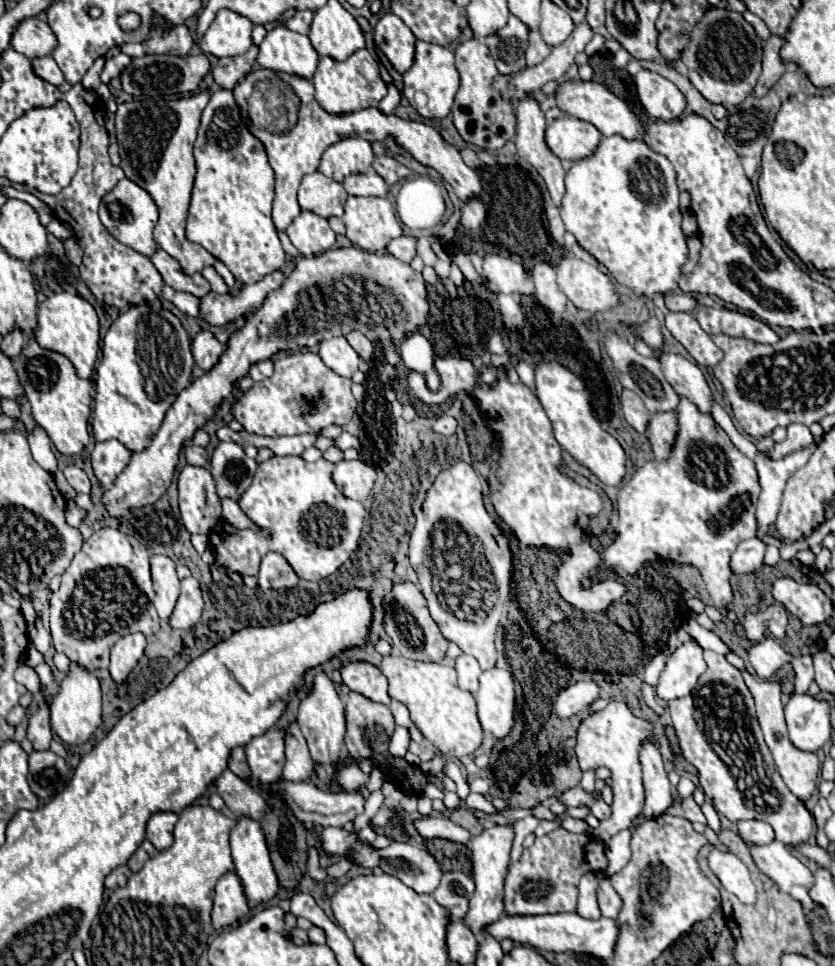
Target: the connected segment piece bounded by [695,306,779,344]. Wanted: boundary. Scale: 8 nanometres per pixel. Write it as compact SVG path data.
M699 306L695 310L695 318L707 334L723 332L729 336L743 336L759 344L775 344L779 340L779 336L765 322L735 310Z

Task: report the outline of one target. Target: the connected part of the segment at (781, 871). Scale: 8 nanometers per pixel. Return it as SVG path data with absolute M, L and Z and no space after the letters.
M783 842L773 844L749 844L749 852L753 856L753 862L761 872L765 872L773 882L779 884L779 888L793 898L797 898L805 912L813 910L815 904L811 902L807 890L813 884L813 874L787 850Z

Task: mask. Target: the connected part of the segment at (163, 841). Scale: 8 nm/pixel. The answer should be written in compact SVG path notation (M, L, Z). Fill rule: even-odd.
M157 812L147 822L147 838L157 850L165 850L173 842L173 828L179 820L175 812Z

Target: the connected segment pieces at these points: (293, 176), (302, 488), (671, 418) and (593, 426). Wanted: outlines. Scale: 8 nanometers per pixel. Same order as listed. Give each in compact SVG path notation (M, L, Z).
M260 69L251 72L243 80L239 82L233 91L234 98L240 108L241 116L247 116L248 104L247 100L253 92L255 82L265 80L265 78L279 78L283 82L287 82L297 96L301 98L301 112L299 112L299 120L297 126L289 132L289 134L281 134L281 136L273 136L266 130L256 129L254 136L257 137L264 145L269 164L275 172L275 200L273 200L273 222L277 226L277 230L285 230L295 216L299 216L299 204L297 204L297 190L299 190L299 182L305 174L311 174L317 170L319 166L319 158L325 152L327 146L347 138L347 136L355 136L355 138L363 138L367 142L375 142L375 140L387 140L393 138L397 146L401 146L403 150L407 150L417 162L421 162L423 166L429 166L433 170L437 170L457 192L457 196L465 202L473 196L481 194L481 182L479 182L479 174L475 170L471 170L463 160L461 154L455 146L451 146L433 126L427 126L423 122L413 122L413 120L403 120L395 114L383 114L379 108L365 108L365 110L357 110L351 114L329 114L327 110L323 110L319 106L319 102L315 100L315 90L313 84L307 78L295 76L295 74L275 73L268 69Z
M271 456L267 462L257 466L253 484L239 500L239 506L245 510L245 514L251 518L251 522L257 524L257 530L233 530L229 524L219 522L213 532L213 536L225 538L225 544L219 546L219 540L211 538L211 546L215 552L215 566L227 566L233 572L239 574L251 574L255 576L259 570L261 558L275 550L281 552L291 568L297 572L299 578L309 582L319 582L333 574L343 562L349 560L351 552L357 548L357 540L365 522L365 508L361 502L345 498L337 486L331 480L333 464L327 460L317 462L305 462L301 456Z
M655 412L649 418L647 438L651 442L655 460L665 460L671 452L673 440L677 432L677 416L675 412Z
M541 358L535 364L535 396L547 412L553 424L553 434L561 448L567 450L577 462L587 466L603 484L621 484L625 476L625 452L621 444L609 432L603 432L595 420L585 384L563 364Z

